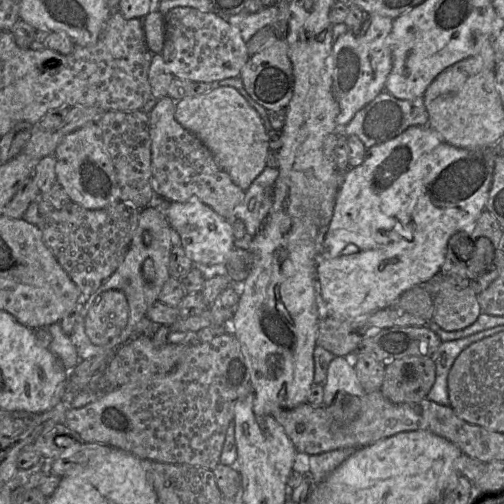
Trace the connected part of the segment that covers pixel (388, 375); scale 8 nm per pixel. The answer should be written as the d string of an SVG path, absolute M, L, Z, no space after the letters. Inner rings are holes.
M406 356L386 366L380 392L394 404L419 402L427 397L435 377L431 357Z

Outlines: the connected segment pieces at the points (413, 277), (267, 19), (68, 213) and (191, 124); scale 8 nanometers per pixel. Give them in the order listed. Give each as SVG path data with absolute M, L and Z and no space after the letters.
M411 126L398 136L367 148L364 161L356 167L350 167L342 175L342 183L336 197L334 213L322 244L322 252L319 255L317 280L320 284L322 315L337 320L346 320L391 307L404 292L440 274L450 237L474 224L485 210L493 178L494 164L494 147L474 150L458 148L445 142L429 126Z
M275 4L264 7L255 13L240 12L235 15L217 14L232 26L237 27L244 42L247 43L256 32L271 24L276 19L279 14L279 8Z
M118 200L103 209L87 209L72 203L63 210L54 210L41 216L38 228L43 241L79 288L83 298L88 298L120 266L138 226L140 209Z
M219 86L205 94L176 101L175 118L208 148L218 166L243 191L267 166L269 138L264 124L237 89Z

